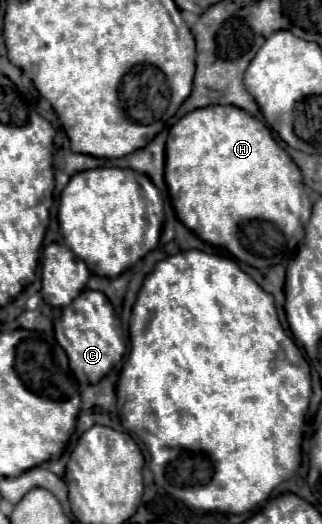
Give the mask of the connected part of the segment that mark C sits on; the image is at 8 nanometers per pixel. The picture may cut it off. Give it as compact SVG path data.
M84 290L70 306L66 306L54 324L54 331L57 342L68 354L76 380L82 384L96 384L102 380L122 360L127 350L112 304L96 290Z

